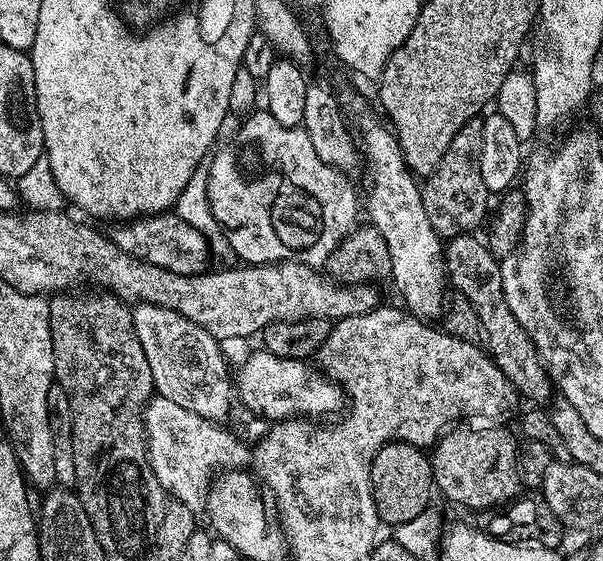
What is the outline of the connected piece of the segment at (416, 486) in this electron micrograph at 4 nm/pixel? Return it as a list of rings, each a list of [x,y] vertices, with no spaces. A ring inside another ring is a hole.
[[[393,441],[384,444],[372,459],[372,497],[381,524],[399,525],[414,521],[429,510],[428,498],[434,495],[432,465],[429,456],[414,443]]]

